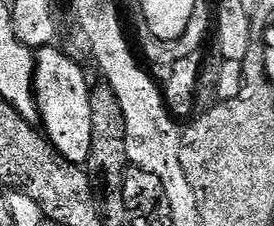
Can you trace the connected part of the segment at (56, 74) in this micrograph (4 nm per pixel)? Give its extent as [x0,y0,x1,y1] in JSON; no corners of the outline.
[34,48,92,164]

